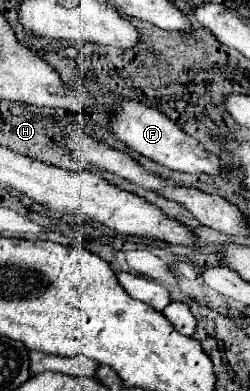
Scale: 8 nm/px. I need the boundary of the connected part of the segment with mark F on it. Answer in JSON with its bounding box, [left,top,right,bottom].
[110,100,226,176]

